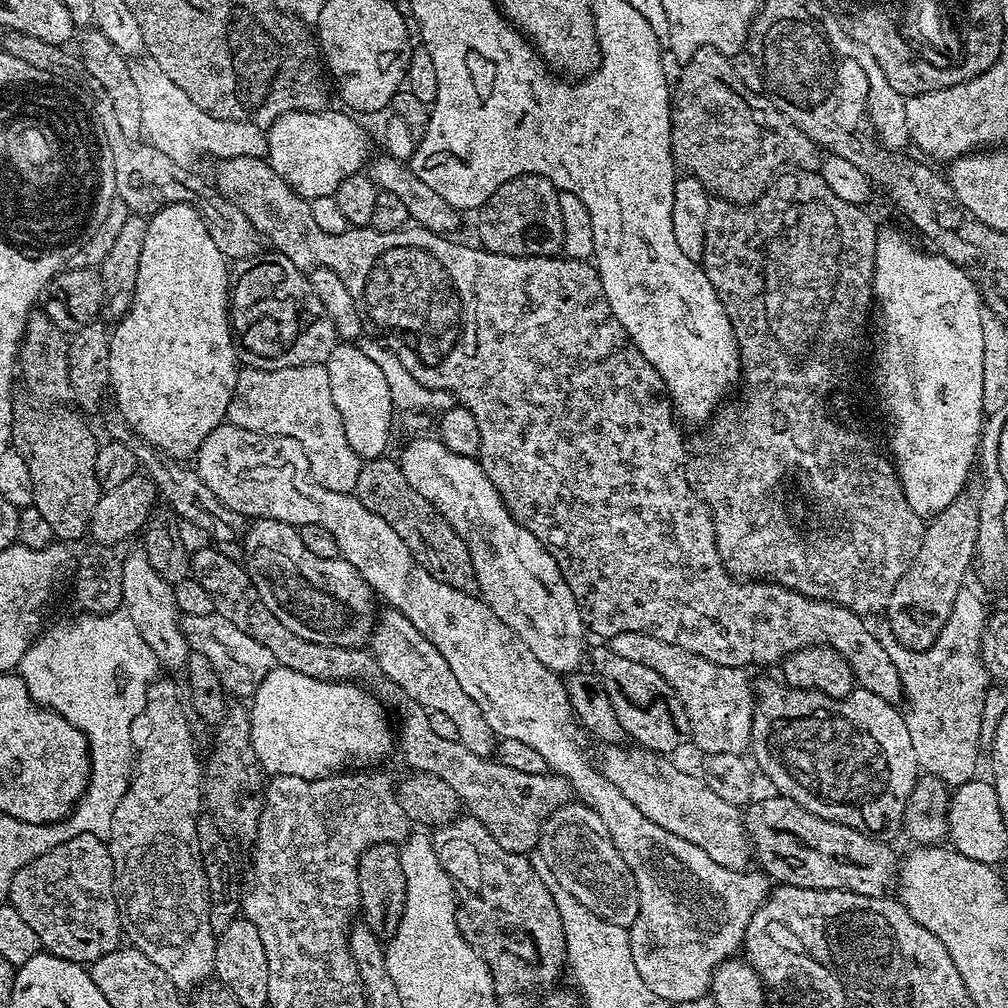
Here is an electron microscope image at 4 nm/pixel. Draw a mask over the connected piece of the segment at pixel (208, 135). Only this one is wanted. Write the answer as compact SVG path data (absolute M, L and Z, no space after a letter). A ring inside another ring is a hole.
M145 62L145 64L132 64L134 82L138 82L138 102L142 102L142 126L143 135L147 143L152 144L158 150L167 152L175 160L192 162L196 155L216 156L220 160L229 160L239 156L268 155L268 137L265 129L250 122L238 122L237 120L223 120L214 118L203 112L183 90L178 90L166 74L157 64Z

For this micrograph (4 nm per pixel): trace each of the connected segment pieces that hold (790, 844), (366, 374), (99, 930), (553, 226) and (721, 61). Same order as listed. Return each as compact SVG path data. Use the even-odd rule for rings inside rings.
M771 795L765 800L753 799L747 805L744 825L752 841L755 863L760 863L765 868L761 869L773 881L799 888L843 888L863 896L884 896L891 884L893 887L898 876L898 856L880 841L883 839L838 822L830 822L826 818L818 818L818 814L810 814L810 810L798 806L798 802L788 796Z
M356 342L337 343L326 367L330 374L330 394L334 397L334 406L338 406L342 414L342 426L346 426L346 438L350 446L354 446L361 461L377 460L389 451L388 439L392 436L394 413L390 386L386 386L382 370L378 370L376 363L362 354Z
M95 832L78 834L62 842L62 846L54 846L54 850L22 866L10 882L7 903L12 904L14 910L22 914L22 922L26 922L30 930L38 934L41 949L58 958L66 958L75 964L91 966L98 958L121 947L122 917L120 905L116 899L114 862L110 858L107 843Z
M526 174L510 178L478 210L480 221L476 232L480 235L479 247L487 252L501 252L507 256L559 256L564 251L564 212L560 209L560 192L545 176Z
M697 48L695 52L691 53L690 59L683 65L683 68L684 73L681 74L680 81L677 84L675 81L674 95L672 97L672 157L676 159L677 165L687 175L696 178L709 194L722 200L729 200L732 204L753 204L753 202L760 199L768 191L778 173L785 166L791 166L793 169L802 172L820 171L822 152L817 144L802 129L794 126L794 122L790 122L790 118L786 118L786 114L782 114L782 110L778 110L767 95L755 92L746 87L742 82L742 78L738 78L735 63L729 57L725 56L724 53L716 48Z

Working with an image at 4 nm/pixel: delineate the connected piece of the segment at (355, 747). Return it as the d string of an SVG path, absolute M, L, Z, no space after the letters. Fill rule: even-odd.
M277 666L266 674L252 702L250 715L256 763L269 777L293 776L317 780L349 770L368 770L379 765L376 763L383 756L394 752L394 724L388 721L389 709L375 691L369 690L363 683L319 680L298 670Z

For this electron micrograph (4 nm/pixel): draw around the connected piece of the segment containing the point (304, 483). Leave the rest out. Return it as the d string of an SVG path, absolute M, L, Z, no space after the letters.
M225 422L219 424L208 435L206 442L198 445L194 457L194 467L200 473L202 482L206 482L206 486L210 486L210 490L214 490L214 494L218 494L218 498L222 503L230 506L230 510L234 510L242 517L281 520L287 524L295 524L297 526L302 524L326 526L326 530L330 530L330 534L334 534L334 542L338 542L340 556L348 560L350 566L354 566L360 571L364 580L372 587L373 593L381 601L384 599L388 603L385 605L391 606L395 611L401 612L406 618L410 618L410 622L414 622L414 626L418 626L420 633L430 642L434 642L434 646L438 646L438 654L442 654L442 658L446 658L450 670L454 670L454 678L458 678L458 683L462 685L462 690L466 690L466 694L470 694L470 698L474 698L474 702L478 702L478 706L482 706L482 710L486 714L486 718L490 722L490 726L497 737L518 738L518 742L526 742L526 746L534 746L534 750L538 750L542 754L542 758L547 762L549 769L555 775L563 776L568 781L568 785L572 787L573 793L579 797L582 803L587 808L593 808L598 814L598 818L602 818L602 822L606 826L616 849L622 854L626 866L630 866L632 877L636 883L636 893L640 899L638 918L632 924L631 928L628 929L628 937L630 938L630 952L634 954L634 964L638 966L638 974L642 974L642 982L646 982L646 986L650 986L650 990L654 990L654 994L658 994L658 998L667 1000L669 1005L672 1006L690 1002L691 999L701 999L703 996L709 995L712 987L712 976L716 973L716 967L723 960L733 959L741 951L744 943L744 935L750 926L750 920L754 918L754 914L760 909L764 899L768 897L770 891L769 877L764 874L759 874L760 876L748 876L749 873L747 871L735 872L734 870L728 870L722 866L718 866L718 862L714 862L714 858L710 858L710 854L706 854L706 850L698 850L698 846L694 846L694 842L686 842L686 838L678 838L678 834L670 834L670 830L662 830L662 826L650 822L650 818L646 818L646 814L642 814L642 810L638 810L638 806L634 806L634 802L630 802L630 798L626 798L626 794L622 794L622 790L618 790L618 786L614 786L614 782L610 782L610 778L606 778L600 773L599 767L594 766L593 757L591 760L580 749L580 744L576 741L576 736L572 733L571 726L568 725L570 722L573 723L574 713L565 688L565 681L557 673L551 672L546 666L542 666L542 662L538 662L538 658L534 658L533 652L530 651L530 646L526 646L526 642L522 642L522 638L518 638L518 634L514 634L514 630L510 630L510 626L506 626L506 622L502 622L502 618L498 618L498 614L494 614L494 610L490 610L490 606L484 603L479 595L469 594L462 590L454 590L454 586L446 586L446 582L438 582L438 578L434 578L429 574L413 558L411 550L406 546L406 542L402 542L402 538L398 538L398 534L394 534L391 526L382 518L378 518L378 514L370 514L370 510L366 510L366 506L362 506L362 502L355 494L326 490L326 486L319 484L310 474L310 462L306 462L306 450L302 450L302 446L298 446L298 442L294 442L294 438L275 436L274 434L262 434L254 430L242 430L242 426L234 426Z

